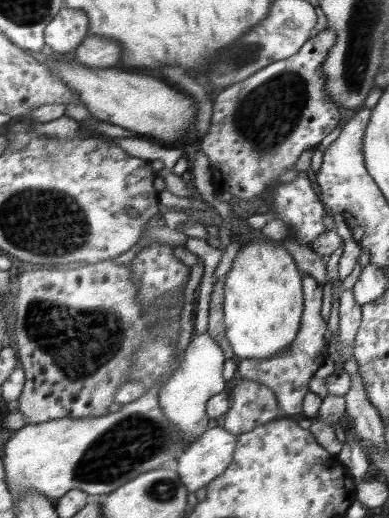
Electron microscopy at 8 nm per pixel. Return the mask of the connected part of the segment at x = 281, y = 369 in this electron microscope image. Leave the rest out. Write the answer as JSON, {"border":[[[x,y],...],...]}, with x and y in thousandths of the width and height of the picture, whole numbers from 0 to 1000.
{"border":[[[779,527],[776,537],[781,595],[774,612],[774,629],[763,651],[738,670],[738,676],[710,689],[681,693],[617,695],[612,714],[622,730],[681,741],[710,763],[715,784],[733,801],[758,801],[776,793],[781,766],[792,761],[794,736],[841,687],[841,666],[833,647],[843,635],[843,624],[825,610],[825,585],[830,585],[828,556],[805,533]]]}

